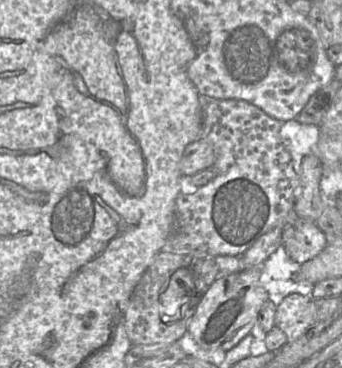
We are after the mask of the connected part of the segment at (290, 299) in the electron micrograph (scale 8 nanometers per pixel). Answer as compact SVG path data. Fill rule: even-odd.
M292 293L276 308L275 327L286 334L289 342L299 338L317 322L315 298L311 295Z

